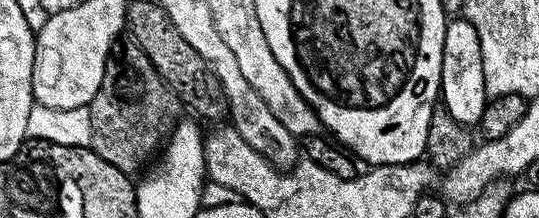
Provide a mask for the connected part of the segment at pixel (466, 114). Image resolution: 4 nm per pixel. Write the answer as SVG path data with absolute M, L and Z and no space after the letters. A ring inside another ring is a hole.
M456 17L445 26L439 98L442 100L443 110L448 111L450 117L454 117L454 121L465 125L479 124L488 104L490 97L486 93L482 69L482 45L469 19Z

